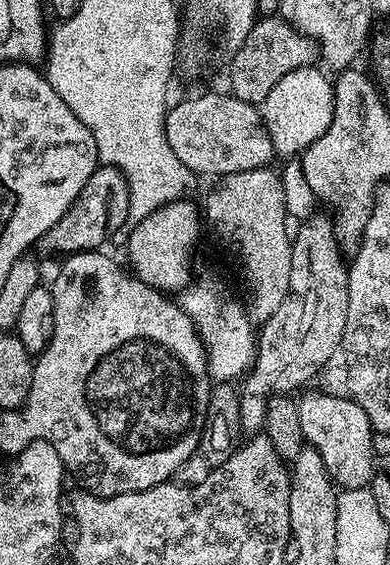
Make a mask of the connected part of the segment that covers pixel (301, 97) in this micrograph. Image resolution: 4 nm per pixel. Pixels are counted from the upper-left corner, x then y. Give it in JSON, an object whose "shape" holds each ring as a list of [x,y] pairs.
{"shape":[[[303,65],[301,69],[282,75],[282,79],[274,83],[270,95],[266,95],[262,106],[263,123],[280,157],[303,154],[330,127],[336,106],[336,91],[330,77],[327,77],[329,74],[323,68],[316,68]]]}

